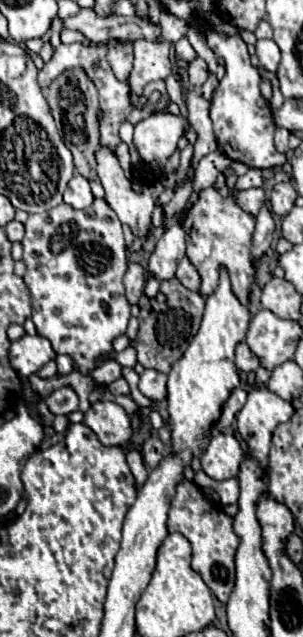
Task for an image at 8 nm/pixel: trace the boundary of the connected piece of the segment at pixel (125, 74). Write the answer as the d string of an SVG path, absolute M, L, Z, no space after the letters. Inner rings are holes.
M110 40L108 42L108 60L118 80L128 80L132 70L132 44Z

